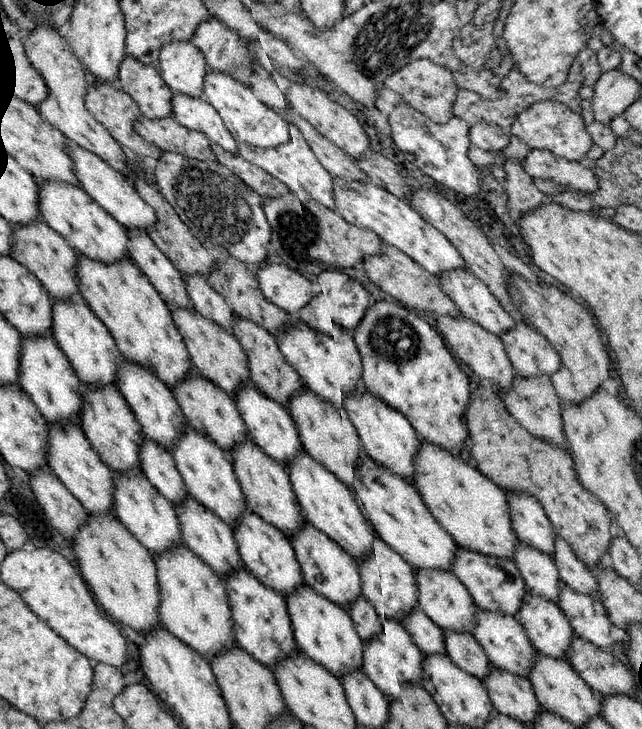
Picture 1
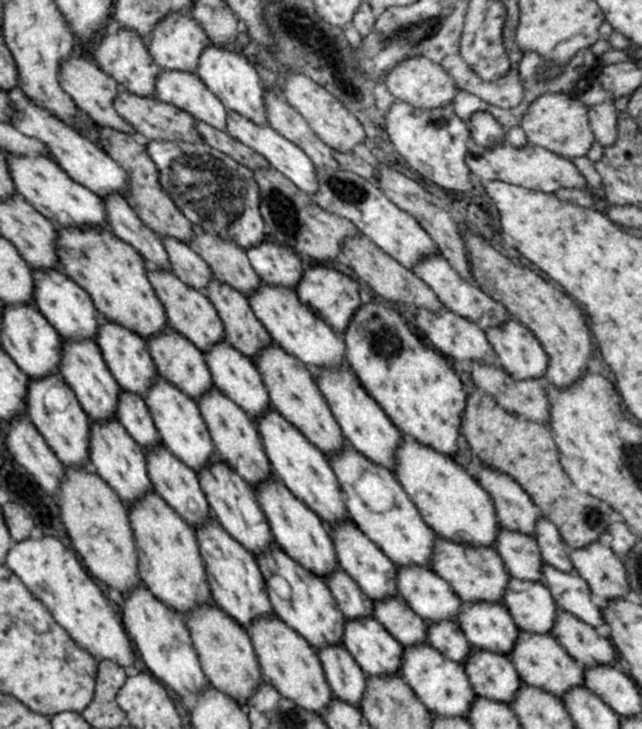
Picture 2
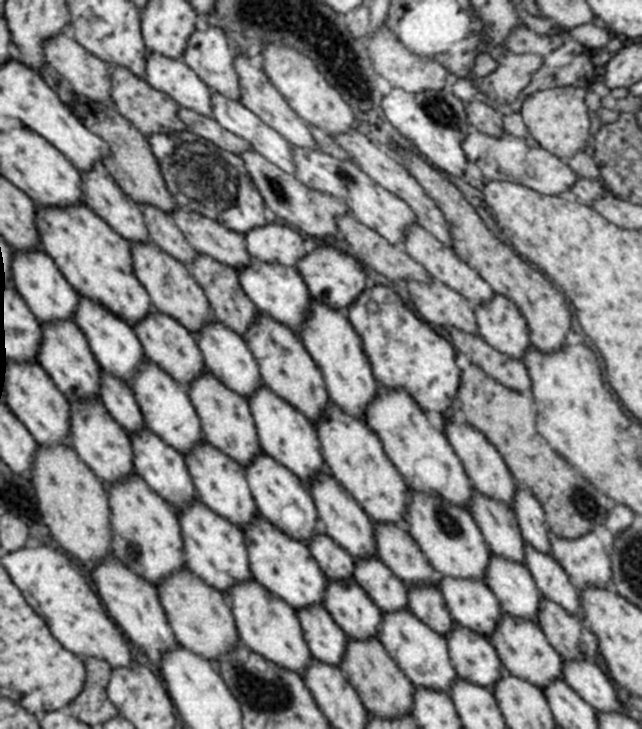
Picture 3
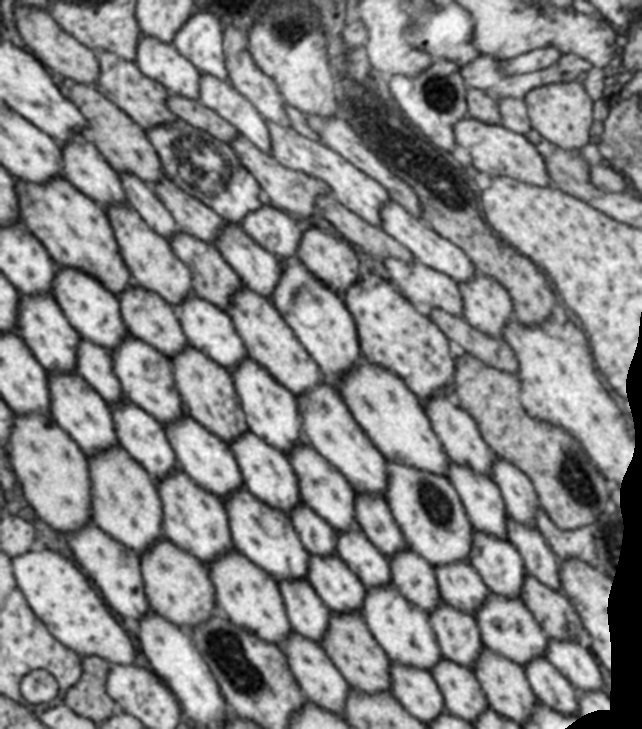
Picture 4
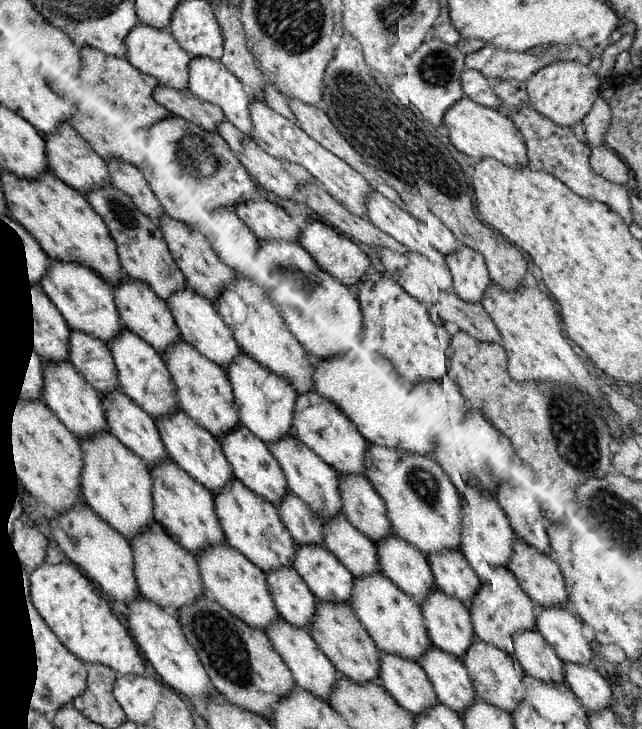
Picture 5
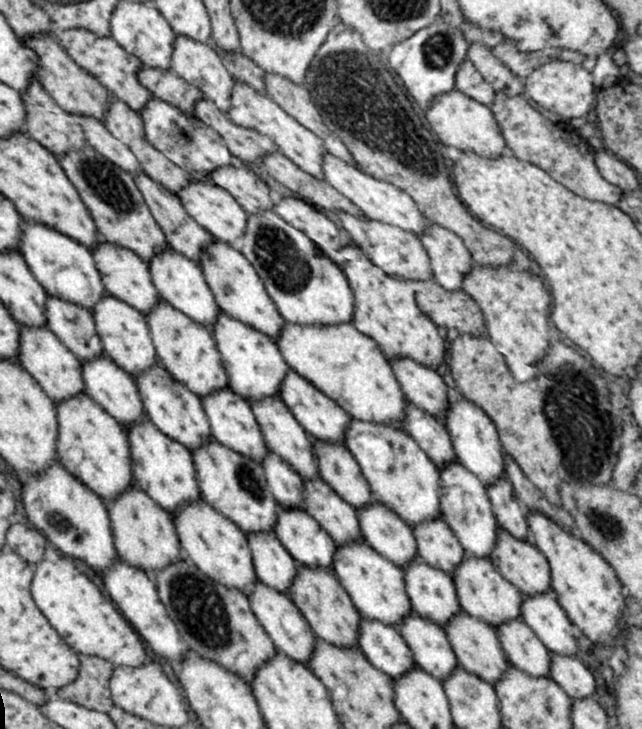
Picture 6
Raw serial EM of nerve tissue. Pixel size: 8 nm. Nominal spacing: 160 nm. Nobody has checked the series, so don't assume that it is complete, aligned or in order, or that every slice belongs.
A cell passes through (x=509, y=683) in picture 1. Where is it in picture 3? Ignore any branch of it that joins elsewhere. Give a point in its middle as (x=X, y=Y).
(x=473, y=658)

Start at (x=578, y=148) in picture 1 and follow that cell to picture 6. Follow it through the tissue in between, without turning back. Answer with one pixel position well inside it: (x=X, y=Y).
(x=566, y=90)

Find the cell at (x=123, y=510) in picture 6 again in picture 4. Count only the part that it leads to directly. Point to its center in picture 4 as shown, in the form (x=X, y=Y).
(x=178, y=587)

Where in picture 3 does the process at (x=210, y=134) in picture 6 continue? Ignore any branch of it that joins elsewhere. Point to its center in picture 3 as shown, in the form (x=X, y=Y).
(x=203, y=178)

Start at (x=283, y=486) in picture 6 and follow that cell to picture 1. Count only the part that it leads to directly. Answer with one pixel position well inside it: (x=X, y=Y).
(x=363, y=614)

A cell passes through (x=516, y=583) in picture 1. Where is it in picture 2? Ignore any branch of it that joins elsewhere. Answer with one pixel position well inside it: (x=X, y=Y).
(x=474, y=571)

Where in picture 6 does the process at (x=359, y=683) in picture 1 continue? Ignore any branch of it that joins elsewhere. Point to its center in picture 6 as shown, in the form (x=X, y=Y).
(x=275, y=568)

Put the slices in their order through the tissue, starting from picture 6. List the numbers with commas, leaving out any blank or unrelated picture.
6, 5, 4, 3, 2, 1

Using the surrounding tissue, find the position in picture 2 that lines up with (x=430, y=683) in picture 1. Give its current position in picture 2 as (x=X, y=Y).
(x=432, y=696)

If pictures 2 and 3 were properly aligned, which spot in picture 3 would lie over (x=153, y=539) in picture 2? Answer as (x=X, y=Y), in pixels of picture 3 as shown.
(x=153, y=547)

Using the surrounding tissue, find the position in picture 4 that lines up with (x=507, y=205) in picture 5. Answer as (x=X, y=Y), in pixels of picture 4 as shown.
(x=514, y=211)

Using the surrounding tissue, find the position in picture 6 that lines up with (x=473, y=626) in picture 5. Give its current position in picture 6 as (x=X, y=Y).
(x=471, y=617)

